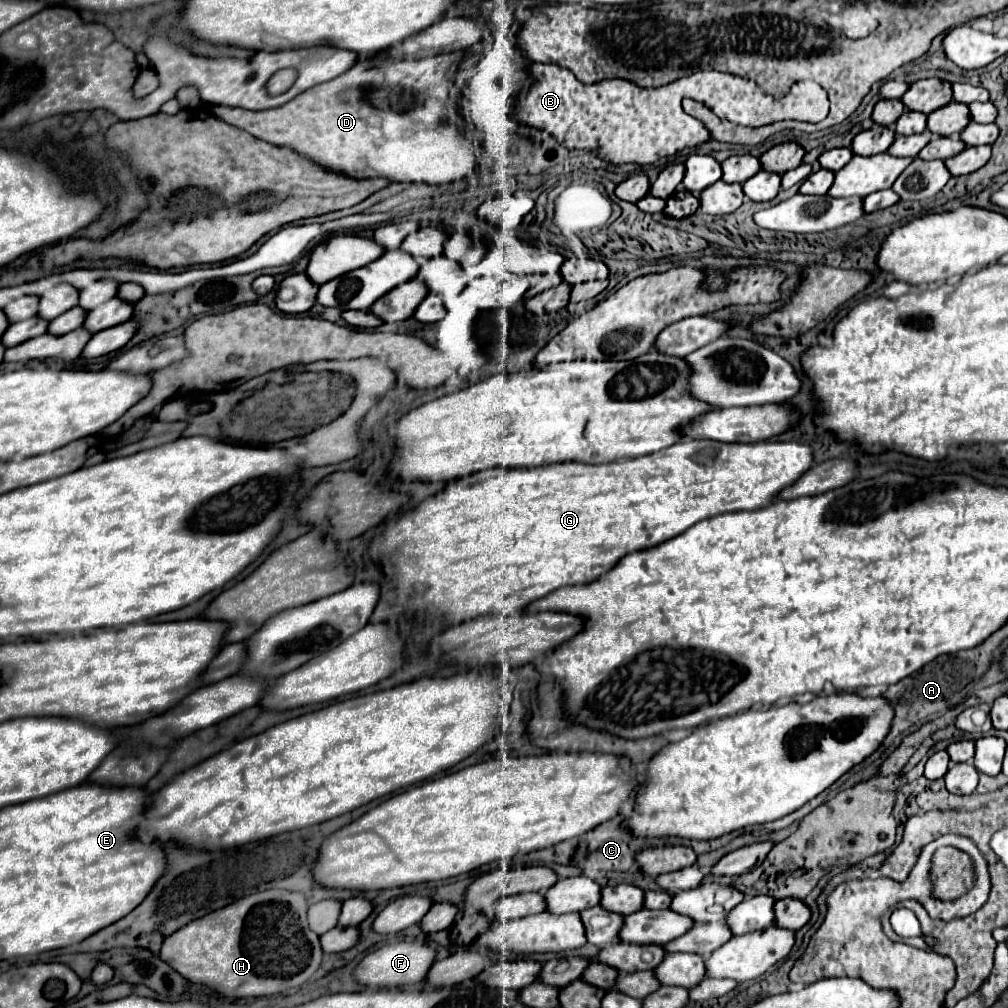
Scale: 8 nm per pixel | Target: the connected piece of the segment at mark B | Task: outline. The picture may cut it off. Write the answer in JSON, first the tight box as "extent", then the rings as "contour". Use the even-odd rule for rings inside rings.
{"extent":[517,63,735,165],"contour":[[[535,63],[529,71],[535,77],[535,85],[521,97],[517,121],[549,131],[569,149],[591,149],[613,163],[647,165],[707,141],[709,131],[683,111],[681,99],[735,95],[735,89],[729,87],[731,74],[714,69],[696,71],[691,77],[657,89],[641,89],[625,79],[605,79],[585,85],[569,69],[559,65]]]}

